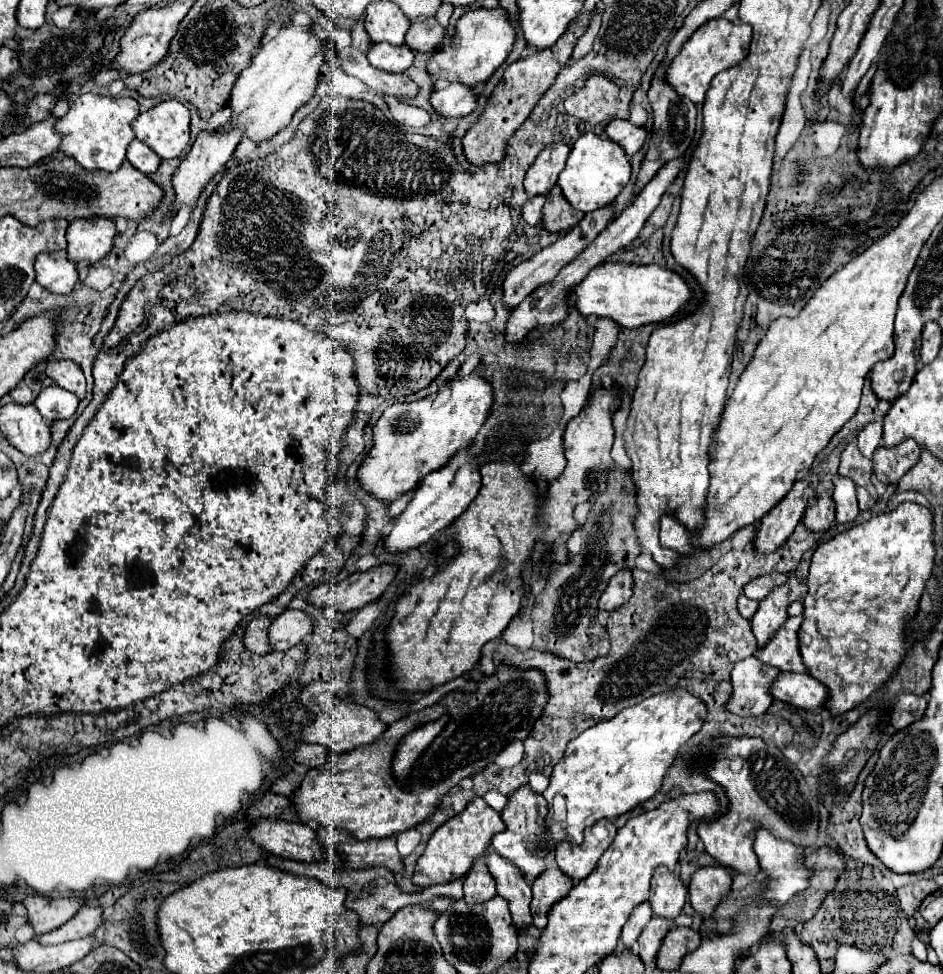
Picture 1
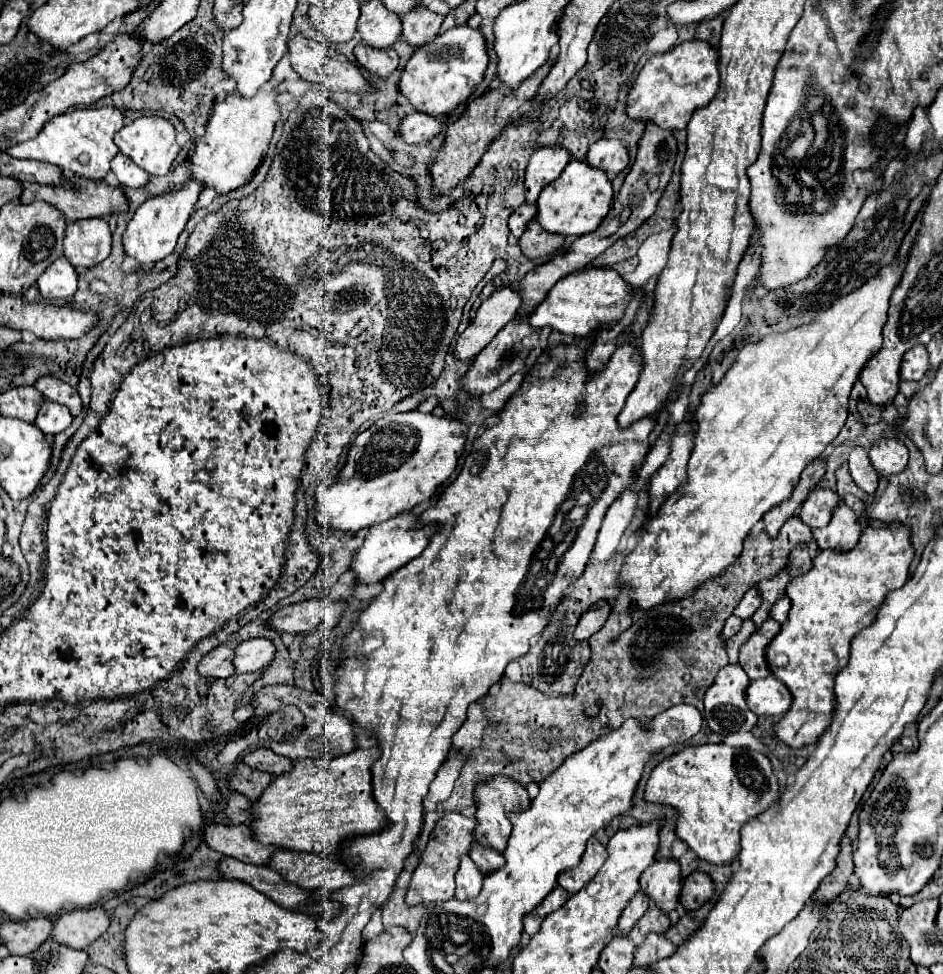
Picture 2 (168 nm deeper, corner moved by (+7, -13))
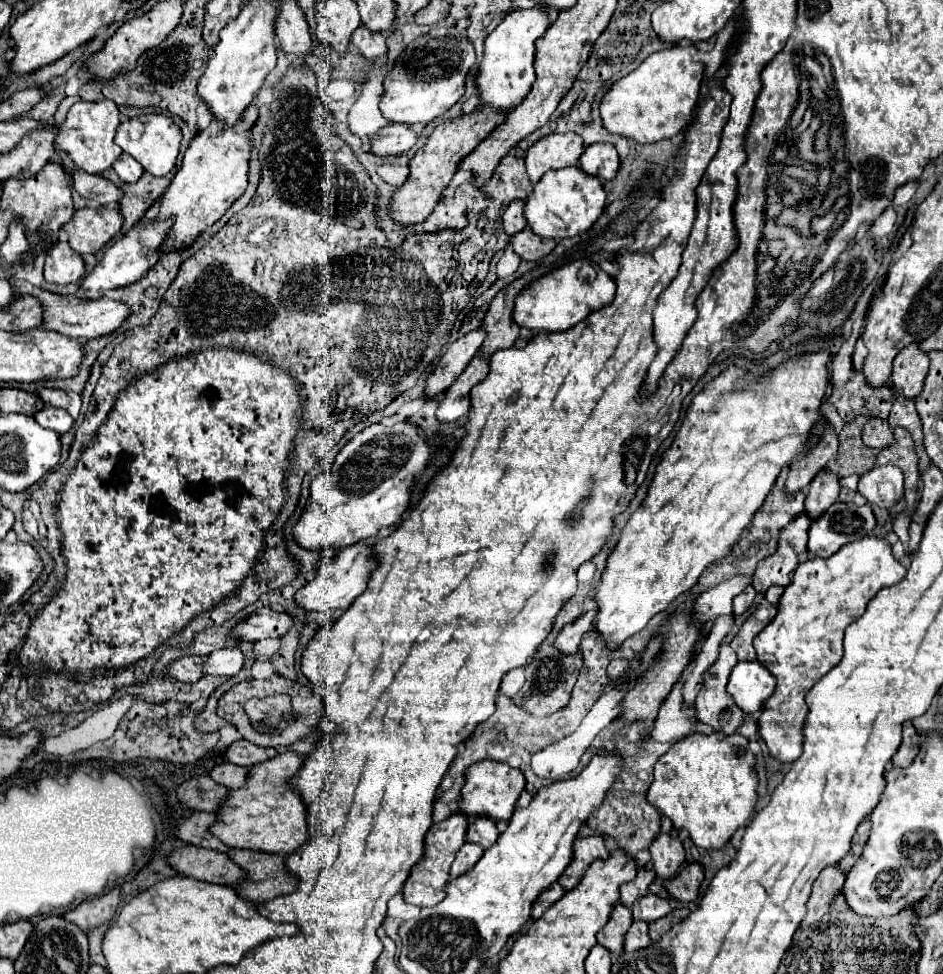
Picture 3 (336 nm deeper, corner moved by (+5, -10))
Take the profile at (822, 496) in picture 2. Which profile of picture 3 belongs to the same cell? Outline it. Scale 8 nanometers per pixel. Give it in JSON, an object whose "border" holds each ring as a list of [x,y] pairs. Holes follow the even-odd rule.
{"border":[[[822,470],[816,474],[808,488],[810,490],[806,494],[806,516],[816,520],[838,500],[840,494],[838,478],[832,472]]]}

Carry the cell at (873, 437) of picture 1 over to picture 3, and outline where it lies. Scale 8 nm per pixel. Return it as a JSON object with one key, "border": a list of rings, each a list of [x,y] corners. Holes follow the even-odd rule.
{"border":[[[878,466],[860,476],[858,492],[874,506],[880,508],[892,508],[900,498],[904,490],[904,478],[902,470],[896,466]]]}

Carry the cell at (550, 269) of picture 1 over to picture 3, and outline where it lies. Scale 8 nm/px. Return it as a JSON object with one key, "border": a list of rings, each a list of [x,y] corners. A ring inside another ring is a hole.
{"border":[[[478,326],[476,330],[468,332],[466,336],[450,344],[444,356],[440,358],[438,366],[434,368],[432,376],[428,376],[426,380],[426,394],[436,396],[438,392],[444,392],[454,382],[454,378],[462,374],[462,370],[468,366],[470,358],[476,354],[476,350],[482,346],[484,340],[486,332],[482,330],[482,326]]]}

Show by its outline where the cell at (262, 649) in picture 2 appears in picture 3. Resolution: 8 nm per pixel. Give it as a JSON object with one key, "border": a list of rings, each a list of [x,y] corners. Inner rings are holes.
{"border":[[[236,646],[232,648],[220,648],[220,650],[214,650],[206,664],[204,664],[204,672],[206,674],[212,674],[212,676],[236,676],[242,668],[244,668],[244,652]]]}

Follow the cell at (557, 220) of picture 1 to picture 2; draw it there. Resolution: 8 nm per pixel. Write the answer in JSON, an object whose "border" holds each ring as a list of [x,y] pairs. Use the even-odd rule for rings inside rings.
{"border":[[[530,221],[524,235],[518,239],[518,245],[522,249],[522,255],[528,259],[538,259],[556,253],[564,245],[564,237],[544,231],[538,221]]]}

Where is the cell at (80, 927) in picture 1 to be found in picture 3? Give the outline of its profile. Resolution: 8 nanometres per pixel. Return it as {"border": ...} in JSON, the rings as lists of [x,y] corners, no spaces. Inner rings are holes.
{"border":[[[114,888],[104,896],[86,900],[78,908],[64,912],[62,918],[66,922],[72,922],[74,926],[78,926],[82,932],[88,932],[92,928],[108,924],[116,914],[118,902],[120,902],[120,894],[118,894],[118,888]]]}

